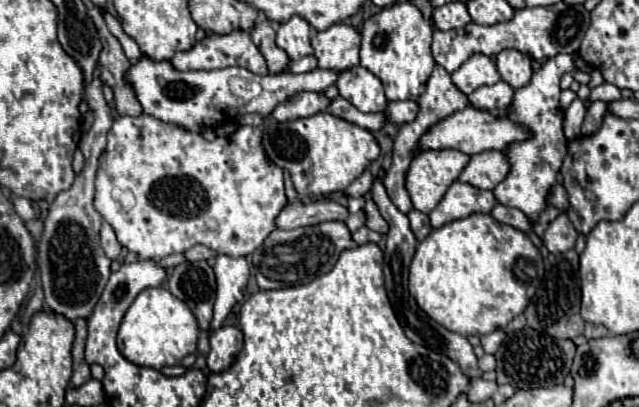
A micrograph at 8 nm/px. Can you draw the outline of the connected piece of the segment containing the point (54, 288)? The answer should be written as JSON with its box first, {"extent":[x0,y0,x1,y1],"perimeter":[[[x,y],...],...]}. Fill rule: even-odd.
{"extent":[38,69,114,321],"perimeter":[[[98,69],[94,73],[94,81],[86,85],[86,101],[94,111],[94,125],[82,137],[80,151],[84,153],[84,167],[82,173],[76,177],[72,187],[64,193],[58,193],[56,199],[50,203],[48,215],[44,219],[44,233],[42,243],[38,245],[38,261],[40,261],[40,279],[46,309],[58,315],[64,315],[68,321],[88,319],[100,293],[104,291],[108,277],[110,277],[110,259],[104,255],[100,247],[100,223],[102,217],[94,209],[94,175],[98,169],[98,157],[106,147],[106,135],[114,123],[110,117],[110,107],[102,95],[102,83],[98,81]]]}

